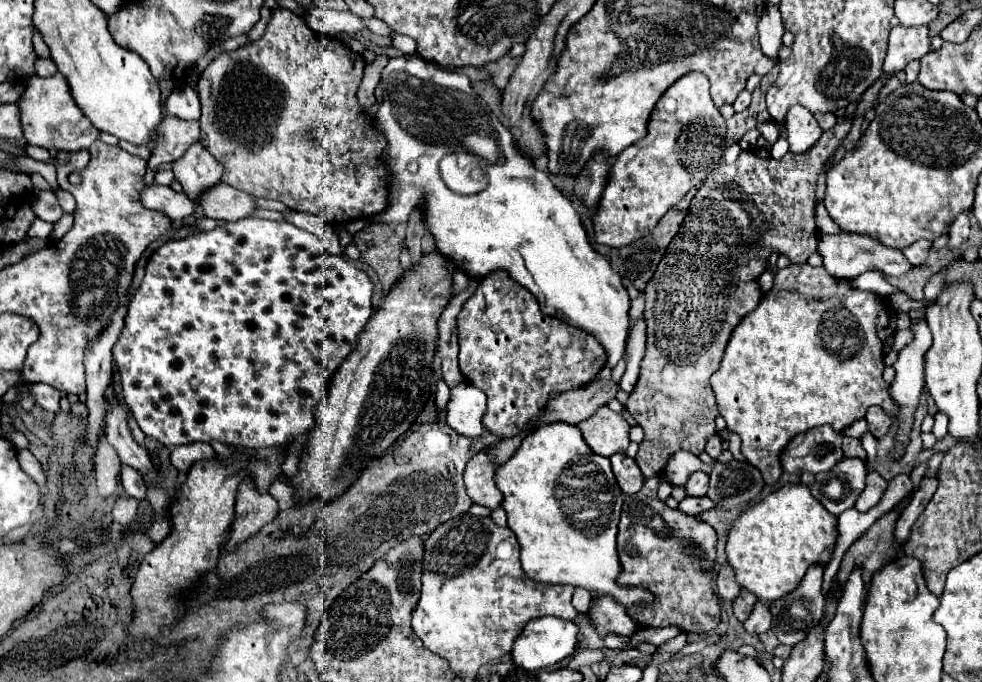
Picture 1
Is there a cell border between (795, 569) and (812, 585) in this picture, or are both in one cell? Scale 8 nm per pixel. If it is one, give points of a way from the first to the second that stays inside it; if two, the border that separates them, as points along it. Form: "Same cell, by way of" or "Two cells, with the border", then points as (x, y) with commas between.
Two cells, with the border (769, 604), (782, 600), (790, 593), (793, 593), (800, 586), (812, 565), (818, 564), (824, 567)

